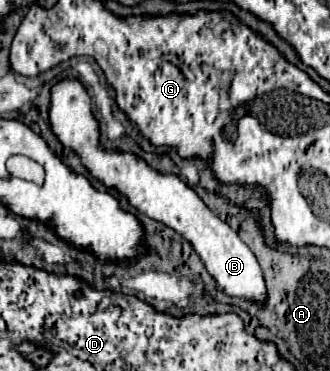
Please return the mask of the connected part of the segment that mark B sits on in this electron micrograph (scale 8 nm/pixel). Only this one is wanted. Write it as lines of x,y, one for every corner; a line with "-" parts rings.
62,80
52,88
50,124
58,140
82,158
82,164
90,170
92,176
102,180
106,186
126,194
130,204
136,206
140,212
170,226
186,242
190,242
224,294
228,294
230,298
246,298
264,308
266,284
262,268
252,250
238,238
238,234
226,222
214,216
208,206
198,198
198,194
188,188
178,176
158,174
134,154
102,150
98,144
98,122
92,116
90,96
78,80

